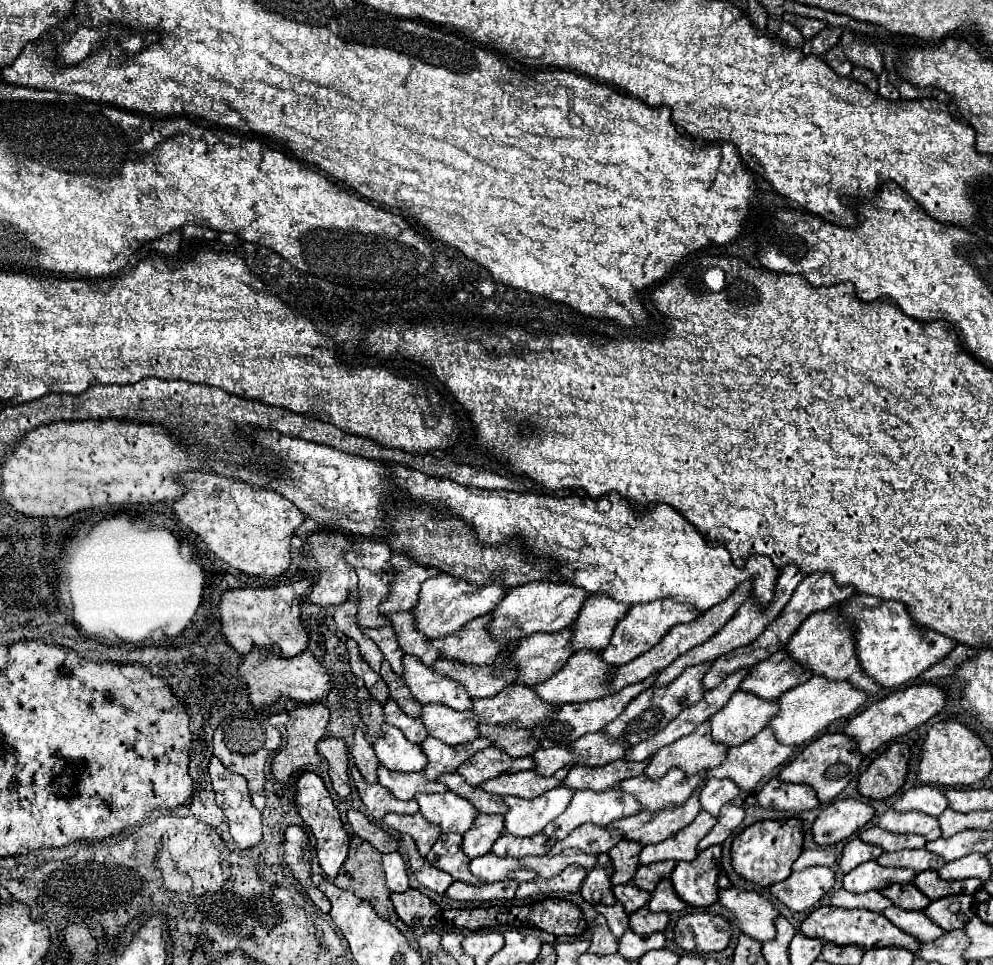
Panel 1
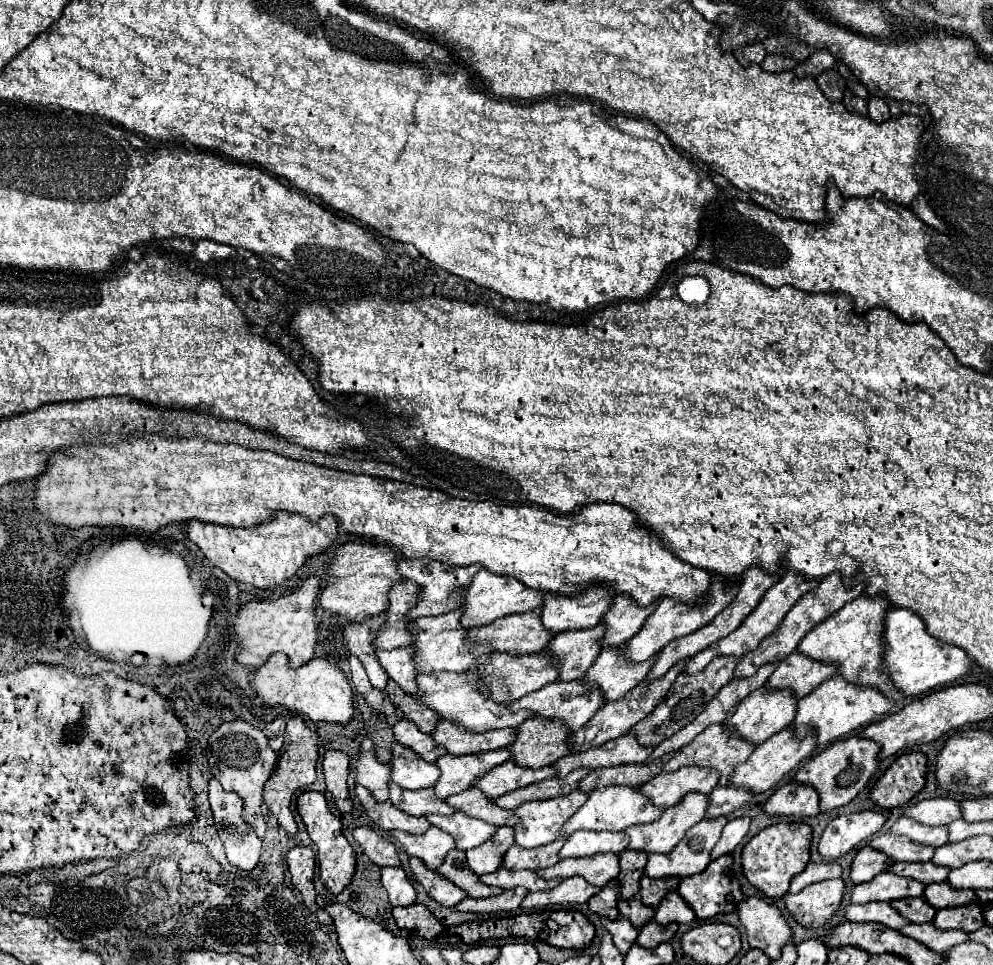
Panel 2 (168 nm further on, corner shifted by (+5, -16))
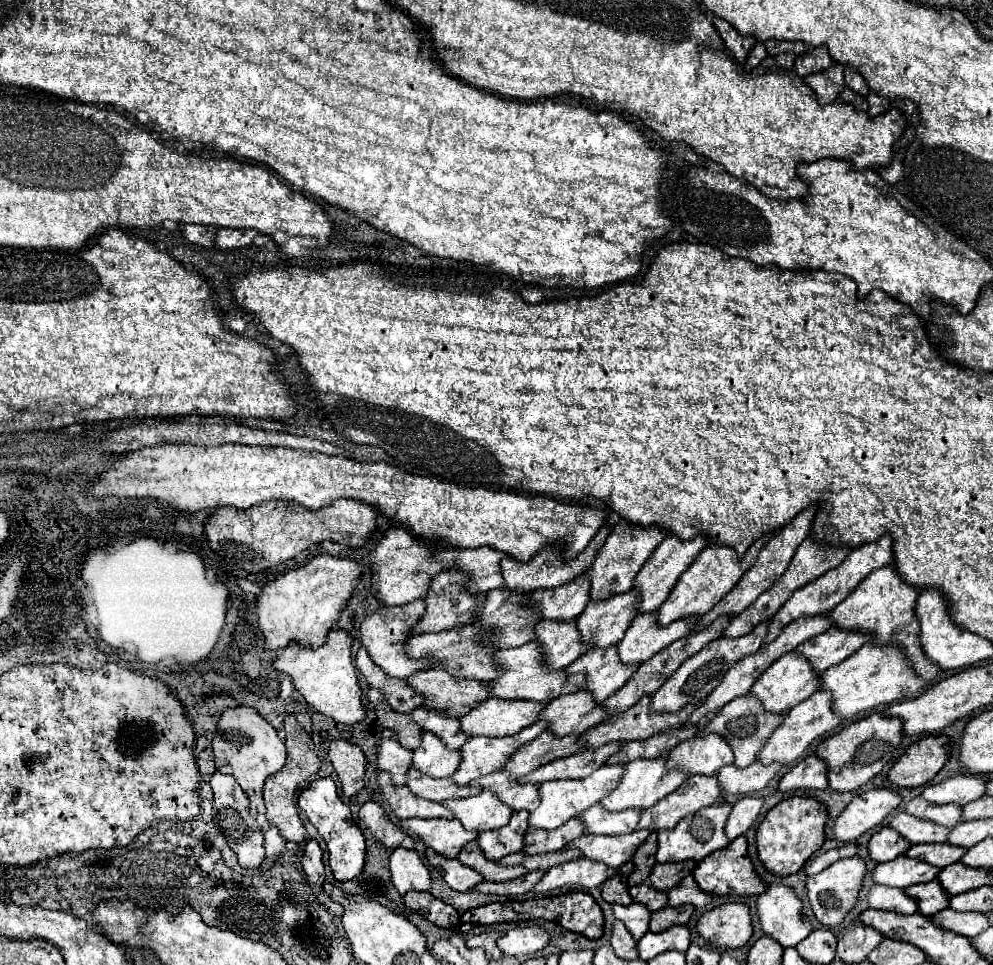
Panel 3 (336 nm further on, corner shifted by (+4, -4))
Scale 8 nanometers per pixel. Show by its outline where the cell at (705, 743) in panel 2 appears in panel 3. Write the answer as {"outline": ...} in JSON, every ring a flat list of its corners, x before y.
{"outline":[[743,696,743,698,735,698,733,702,729,702,725,708,721,708,715,718,705,726,705,730,699,736,707,736,707,734,719,734,721,738,727,740,727,744,731,746,733,754,735,754,735,762,733,766,737,768,747,768,757,752,763,748,763,744,769,740,769,736,773,734,773,730,783,722,783,716,769,716,769,712,761,712,761,704,759,700,753,700,751,696]]}

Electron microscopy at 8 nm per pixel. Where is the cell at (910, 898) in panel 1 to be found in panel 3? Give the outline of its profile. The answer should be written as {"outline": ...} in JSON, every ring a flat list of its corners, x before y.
{"outline":[[937,880,909,886,909,888,905,888,905,894,911,900,915,900,919,914,923,914,923,916,935,916,945,906,949,906,949,894,943,892,943,888,941,888,941,884,937,884]]}

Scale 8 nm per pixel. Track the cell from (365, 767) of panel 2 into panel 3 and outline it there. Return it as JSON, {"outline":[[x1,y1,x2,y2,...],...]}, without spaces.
{"outline":[[381,740,379,748,377,748,377,760,375,760,375,766,377,770,385,770,391,774,391,782,395,786,401,786,405,784,405,776,407,776,407,770,411,766,411,750,403,748,397,740]]}

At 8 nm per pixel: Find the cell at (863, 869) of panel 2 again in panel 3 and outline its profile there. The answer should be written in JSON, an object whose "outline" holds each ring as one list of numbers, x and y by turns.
{"outline":[[883,826,883,830,875,832,869,840,869,858,873,862,889,862,901,854,905,854,905,850,909,848,909,844,905,842,905,838,901,838,897,832,891,832,891,828]]}

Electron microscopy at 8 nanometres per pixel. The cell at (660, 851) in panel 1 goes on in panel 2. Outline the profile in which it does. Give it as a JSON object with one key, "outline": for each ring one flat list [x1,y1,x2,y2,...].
{"outline":[[726,816,716,820,704,818,702,822,694,824,686,836,676,844,676,848,668,854,650,854,648,864,644,868,646,876,650,878,664,878,664,876,694,876,706,870,712,862,710,852,716,846,724,824,728,822]]}

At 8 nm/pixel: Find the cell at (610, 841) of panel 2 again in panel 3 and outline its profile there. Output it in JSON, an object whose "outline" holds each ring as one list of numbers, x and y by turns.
{"outline":[[601,804,587,808,579,820,585,824,585,834,629,834,637,828,639,810,625,810,625,812,605,812]]}

